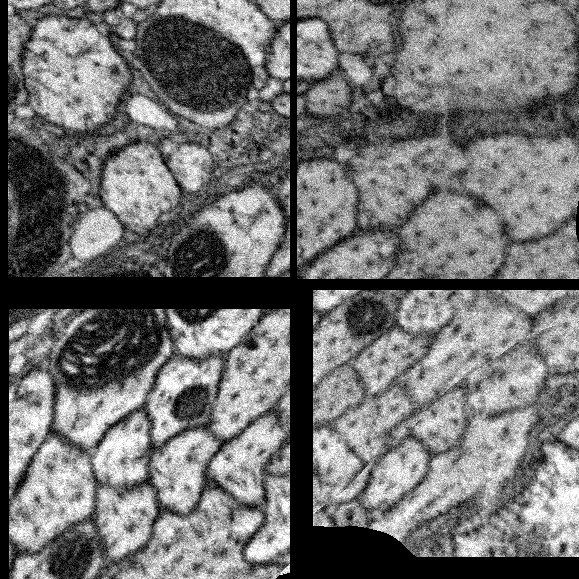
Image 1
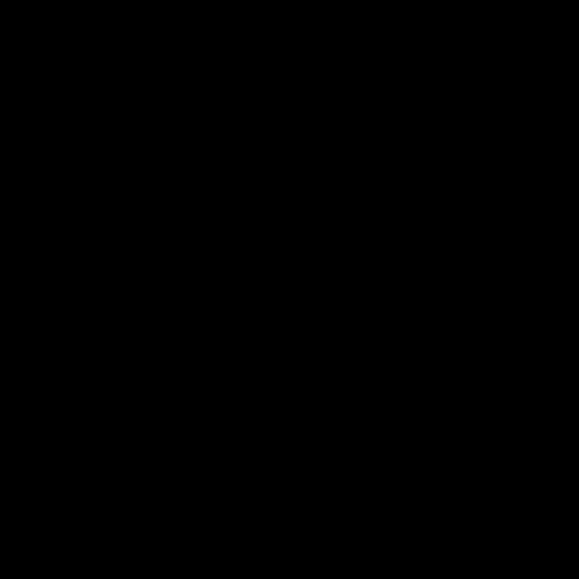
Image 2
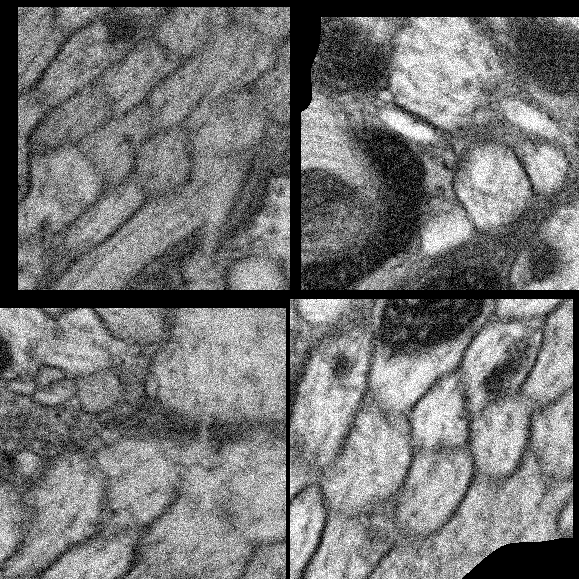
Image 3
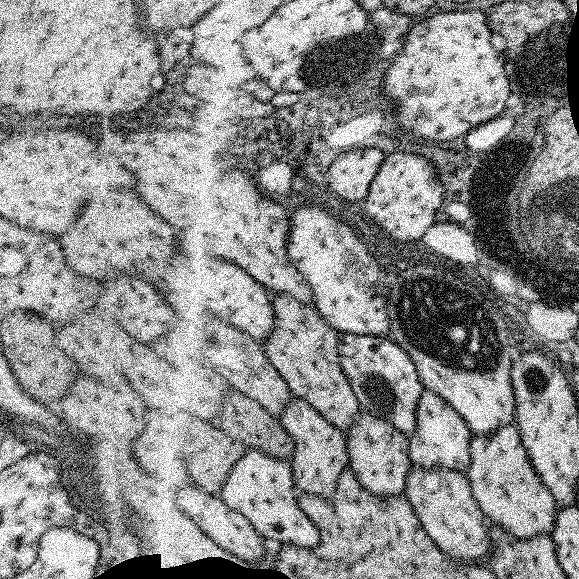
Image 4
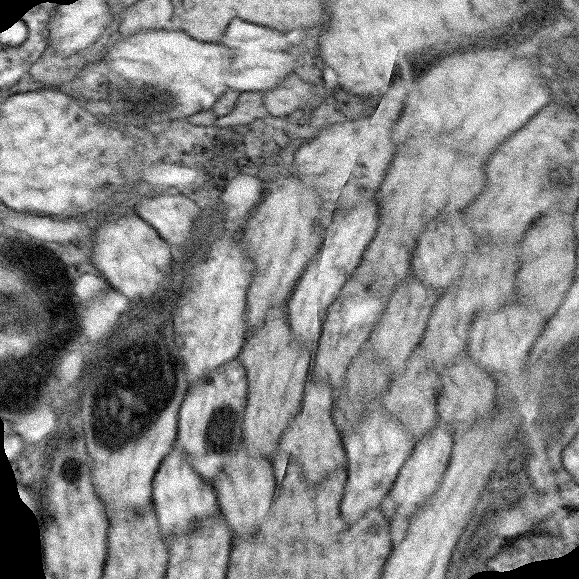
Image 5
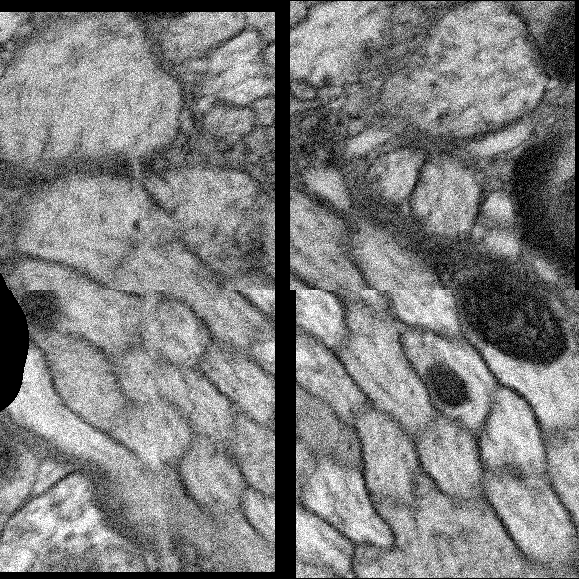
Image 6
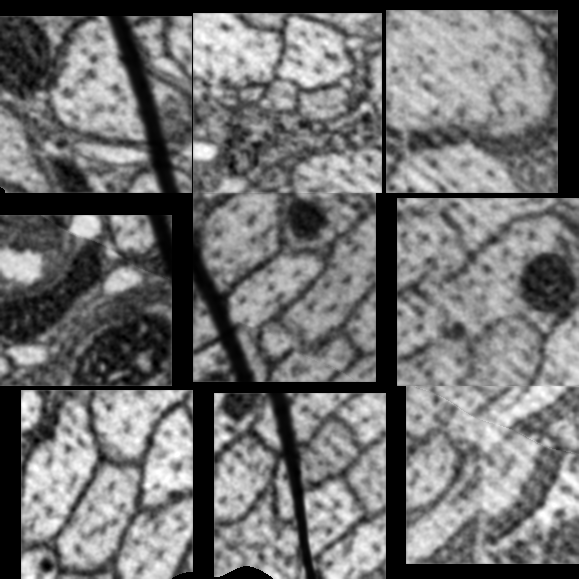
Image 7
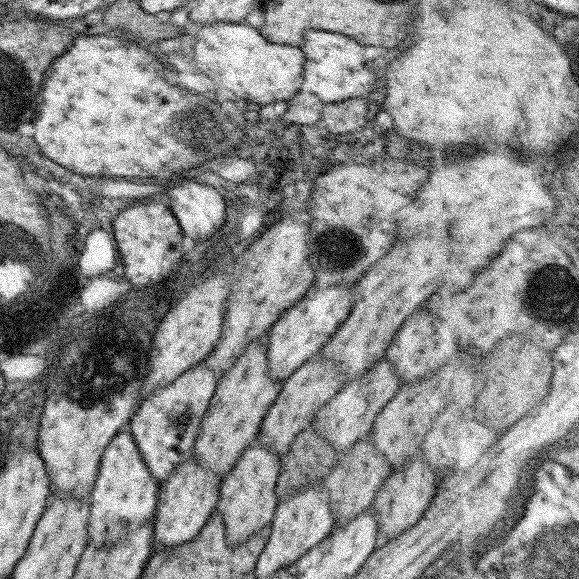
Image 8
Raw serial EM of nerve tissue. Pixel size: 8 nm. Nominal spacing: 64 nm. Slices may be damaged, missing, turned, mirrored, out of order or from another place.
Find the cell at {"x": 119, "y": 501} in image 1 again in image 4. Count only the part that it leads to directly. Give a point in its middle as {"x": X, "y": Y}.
{"x": 441, "y": 498}

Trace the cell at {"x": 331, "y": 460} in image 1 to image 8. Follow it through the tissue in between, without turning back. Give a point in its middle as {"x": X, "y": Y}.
{"x": 303, "y": 522}

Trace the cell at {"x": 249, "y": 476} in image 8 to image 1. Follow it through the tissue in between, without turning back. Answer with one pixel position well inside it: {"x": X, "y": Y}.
{"x": 242, "y": 466}

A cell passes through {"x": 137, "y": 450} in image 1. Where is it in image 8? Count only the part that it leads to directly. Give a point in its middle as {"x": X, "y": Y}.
{"x": 125, "y": 496}

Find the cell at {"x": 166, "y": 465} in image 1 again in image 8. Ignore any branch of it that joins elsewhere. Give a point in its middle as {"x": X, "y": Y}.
{"x": 186, "y": 501}

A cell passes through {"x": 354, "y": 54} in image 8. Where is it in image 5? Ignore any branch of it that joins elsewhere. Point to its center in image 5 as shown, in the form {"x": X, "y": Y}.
{"x": 261, "y": 58}

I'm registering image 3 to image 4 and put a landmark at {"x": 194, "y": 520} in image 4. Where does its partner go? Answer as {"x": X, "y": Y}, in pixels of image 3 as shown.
{"x": 125, "y": 220}

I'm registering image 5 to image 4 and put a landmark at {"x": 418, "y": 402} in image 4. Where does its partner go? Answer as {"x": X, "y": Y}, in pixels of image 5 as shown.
{"x": 188, "y": 448}

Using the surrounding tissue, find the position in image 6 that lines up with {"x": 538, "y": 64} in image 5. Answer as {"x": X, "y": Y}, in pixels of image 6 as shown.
{"x": 11, "y": 211}

